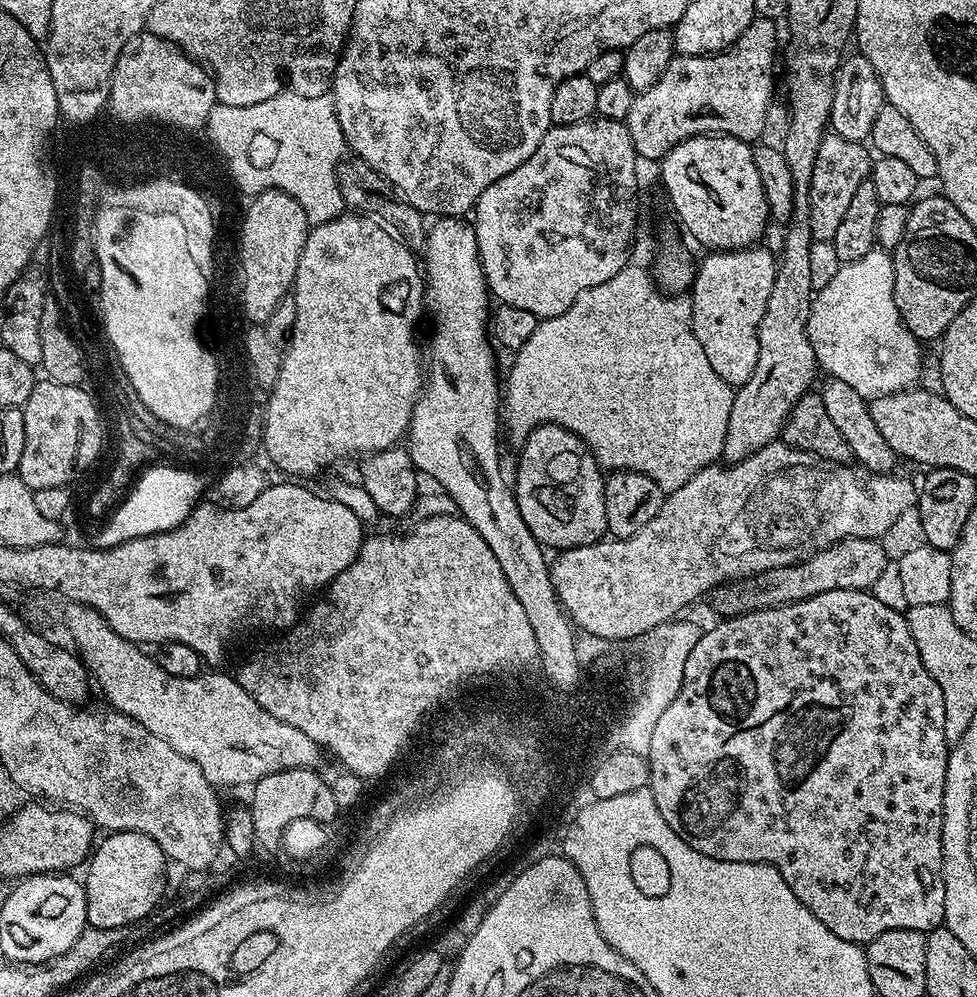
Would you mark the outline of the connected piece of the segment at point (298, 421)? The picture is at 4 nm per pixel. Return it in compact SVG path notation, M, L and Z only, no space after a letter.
M341 214L330 222L315 225L309 231L306 246L302 246L302 258L298 258L294 285L298 314L294 318L292 335L288 337L280 357L278 378L269 396L263 428L263 451L268 451L269 458L282 471L292 475L289 477L312 476L327 464L334 463L339 456L348 456L351 452L381 452L397 447L407 437L412 411L422 391L422 348L416 345L416 323L420 320L420 311L423 313L426 308L426 280L417 257L415 260L412 256L415 256L413 249L407 248L380 221L363 214Z

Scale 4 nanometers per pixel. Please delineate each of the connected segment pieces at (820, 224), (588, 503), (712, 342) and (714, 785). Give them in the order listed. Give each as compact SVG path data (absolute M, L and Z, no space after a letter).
M835 134L825 135L824 141L821 142L810 190L808 225L813 241L831 241L834 234L838 234L838 225L854 199L854 190L858 190L858 186L862 186L862 182L869 179L873 157L868 156L869 149L864 147L861 141L847 140Z
M539 424L524 439L519 452L514 491L518 510L522 510L522 522L530 526L530 534L534 534L537 542L548 550L563 550L605 539L606 476L582 438L557 424Z
M763 246L738 248L734 252L713 251L695 269L690 299L692 301L692 325L694 334L706 353L710 366L714 366L714 374L722 378L722 382L739 386L745 384L754 374L754 366L758 366L758 330L762 322L762 314L766 314L766 302L770 302L770 290L774 290L776 281L777 257Z
M826 590L826 594L814 594L814 595L813 595L813 596L811 596L811 597L810 597L810 598L806 598L806 599L805 599L805 600L796 600L796 601L794 601L794 603L793 603L793 604L778 604L778 605L776 605L776 607L775 607L775 608L756 608L756 609L755 609L755 610L754 610L754 611L752 611L752 612L744 612L744 613L743 613L743 614L741 614L741 616L729 616L729 617L727 617L727 618L724 618L724 619L721 619L721 620L720 620L720 621L719 621L719 622L720 622L720 623L721 623L721 624L716 624L716 625L714 625L714 626L713 626L713 628L712 628L712 629L710 629L710 630L709 630L709 632L708 632L708 629L707 629L707 631L705 631L705 632L704 632L704 633L703 633L703 635L701 635L701 638L700 638L700 641L699 641L699 642L698 642L698 646L694 646L694 650L690 650L690 658L686 658L686 670L685 670L685 671L684 671L684 673L683 673L683 674L682 674L682 686L681 686L681 687L680 687L680 689L679 689L679 690L678 690L678 694L677 694L677 695L676 695L676 697L675 697L675 698L674 698L674 702L670 702L670 706L666 706L666 710L665 710L665 712L664 712L664 713L663 713L663 714L662 714L662 718L658 718L658 726L654 726L654 735L652 735L652 737L650 737L650 750L649 750L649 751L648 751L648 754L647 754L647 757L646 757L646 759L647 759L647 761L648 761L648 775L649 775L649 777L650 777L650 787L651 787L651 790L652 790L652 793L653 793L653 794L654 794L654 802L655 802L655 803L656 803L656 805L657 805L657 806L658 806L658 810L662 810L662 818L666 818L666 822L667 822L667 823L668 823L668 825L669 825L669 826L670 826L670 830L674 830L674 834L678 834L678 835L679 835L679 836L680 836L680 837L681 837L681 838L682 838L682 839L684 839L684 840L685 840L685 841L686 841L686 843L688 843L688 844L689 844L689 845L690 845L690 846L694 846L694 850L698 850L698 851L699 851L699 852L701 852L701 853L702 853L702 854L706 854L706 855L707 855L707 856L709 856L709 857L710 857L710 858L718 858L718 859L719 859L719 860L725 860L725 861L726 861L726 862L754 862L754 863L755 863L755 864L773 864L773 866L775 866L775 868L777 868L777 870L778 870L778 871L780 871L780 873L781 873L781 874L782 874L782 878L786 878L786 882L787 882L787 883L788 883L788 885L789 885L789 886L790 886L790 890L794 890L794 898L798 898L798 902L802 902L802 906L806 906L806 910L810 910L810 914L814 914L814 918L818 918L818 922L822 922L822 926L826 926L826 930L834 930L834 934L838 934L838 938L846 938L846 942L854 942L854 943L855 943L855 944L858 944L858 945L861 945L861 946L867 946L867 944L868 944L868 943L869 943L869 942L871 942L871 941L872 941L872 940L873 940L873 939L874 939L874 938L878 938L878 934L882 934L882 933L883 933L883 932L885 932L885 931L886 931L886 930L918 930L918 931L919 931L919 932L922 932L922 933L925 933L925 934L927 934L927 933L930 933L930 932L932 932L932 931L933 931L933 930L934 930L934 929L936 929L936 928L939 928L939 927L941 927L941 925L943 925L943 923L944 923L944 915L945 915L945 914L946 914L946 886L945 886L945 885L944 885L944 855L943 855L943 854L942 854L942 822L943 822L943 821L944 821L944 807L943 807L943 806L942 806L942 798L943 798L943 797L944 797L944 791L945 791L945 790L946 790L946 766L947 766L947 765L948 765L948 753L949 753L949 751L950 751L950 745L949 745L949 742L948 742L948 739L947 739L947 738L946 738L946 734L945 734L945 733L944 733L944 727L945 727L945 726L946 726L946 702L942 702L942 686L938 686L938 682L934 682L934 678L933 678L933 677L932 677L932 675L931 675L931 674L930 674L930 670L926 670L926 666L922 666L922 654L921 654L921 653L920 653L920 651L919 651L919 650L918 650L918 646L917 646L917 645L916 645L916 643L915 643L915 642L914 642L914 634L910 634L910 626L909 626L909 625L908 625L908 617L907 617L907 615L905 615L905 613L904 613L904 612L899 612L899 611L898 611L898 610L890 610L890 606L886 606L886 605L885 605L885 604L883 604L883 602L878 602L878 598L877 598L877 597L876 597L876 596L873 596L873 595L872 595L872 593L871 593L871 591L868 591L868 590Z

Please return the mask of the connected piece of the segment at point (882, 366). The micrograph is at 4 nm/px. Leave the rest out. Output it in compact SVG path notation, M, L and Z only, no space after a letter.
M873 250L870 254L862 254L862 258L858 258L858 262L850 262L849 264L841 264L839 268L831 273L832 276L824 285L819 285L818 291L812 297L812 305L810 306L810 314L808 315L808 341L814 350L814 358L821 373L827 374L831 379L838 382L846 382L854 390L858 390L858 394L862 394L865 400L871 402L886 394L894 394L895 392L903 392L905 388L914 388L921 383L922 367L920 368L920 348L921 341L916 339L914 334L910 334L910 330L905 326L902 314L896 305L894 298L894 262L892 256L884 250Z

